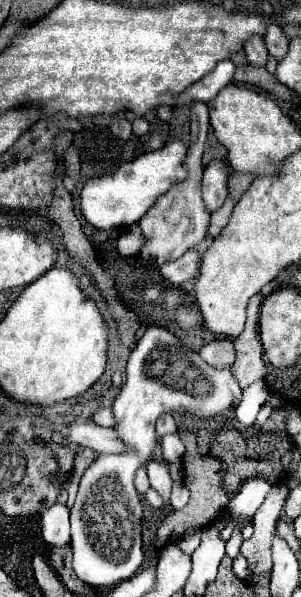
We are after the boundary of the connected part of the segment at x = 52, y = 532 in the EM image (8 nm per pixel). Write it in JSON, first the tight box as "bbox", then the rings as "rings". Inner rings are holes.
{"bbox":[41,504,69,546],"rings":[[[53,504],[41,510],[41,534],[51,546],[69,542],[69,508],[65,504]]]}

